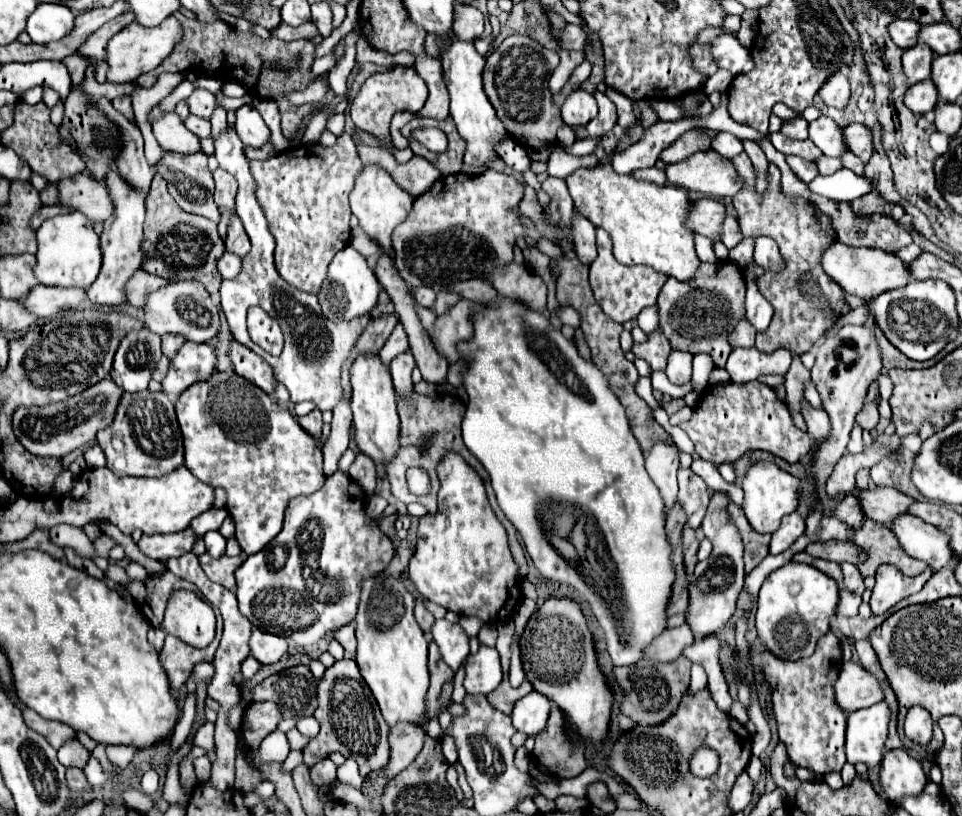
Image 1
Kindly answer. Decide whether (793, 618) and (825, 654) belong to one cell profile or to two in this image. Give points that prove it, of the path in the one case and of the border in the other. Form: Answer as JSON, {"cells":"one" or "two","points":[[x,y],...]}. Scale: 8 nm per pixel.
{"cells":"two","points":[[766,649],[786,661],[797,661],[799,658],[812,656],[815,653],[819,638],[830,631]]}

